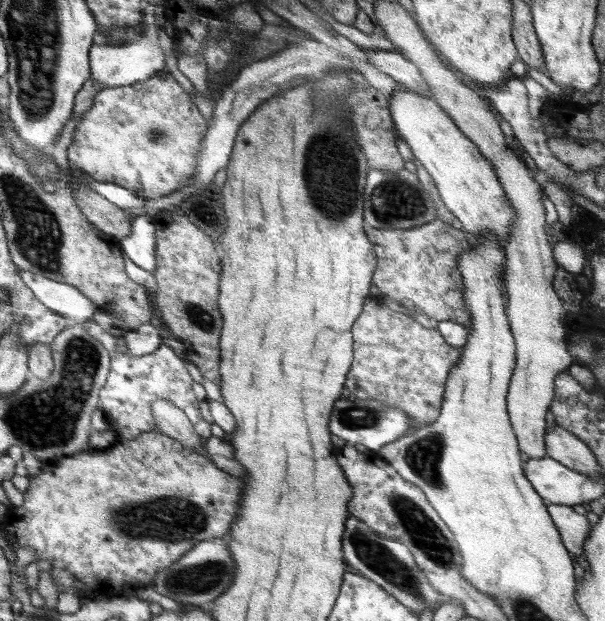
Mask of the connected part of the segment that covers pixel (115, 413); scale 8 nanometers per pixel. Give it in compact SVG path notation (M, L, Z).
M93 318L81 325L88 331L89 336L102 341L111 357L111 368L104 388L100 391L99 406L107 413L110 425L117 426L119 440L133 440L142 433L157 431L152 404L162 398L180 408L187 415L187 419L194 426L195 433L199 433L201 438L207 440L212 436L210 424L201 416L199 400L193 396L193 390L191 390L194 380L191 380L183 360L175 356L171 347L161 343L155 352L133 357L128 352L123 336L116 336L111 331L101 329Z

